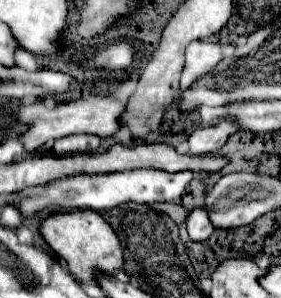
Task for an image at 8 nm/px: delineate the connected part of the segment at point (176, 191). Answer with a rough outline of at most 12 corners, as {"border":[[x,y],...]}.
{"border":[[192,171],[58,179],[24,195],[24,217],[182,197]]}

